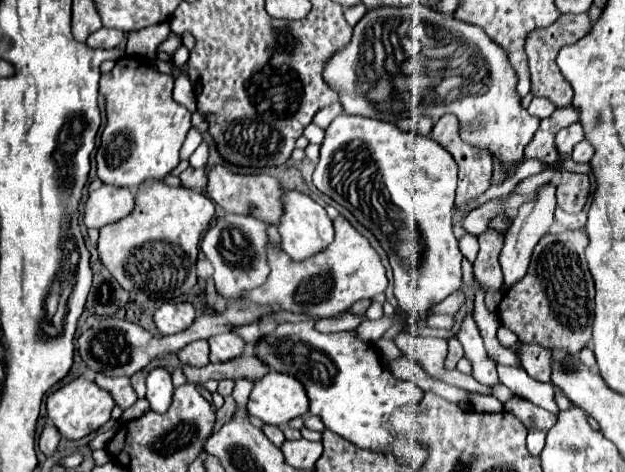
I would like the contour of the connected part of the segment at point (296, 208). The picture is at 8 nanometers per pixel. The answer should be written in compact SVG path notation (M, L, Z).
M287 191L283 197L285 213L279 223L279 233L283 239L283 251L293 259L293 261L305 261L307 257L313 257L315 253L321 253L327 249L327 245L335 237L333 221L327 217L325 207L315 203L311 197L299 193L299 191Z

